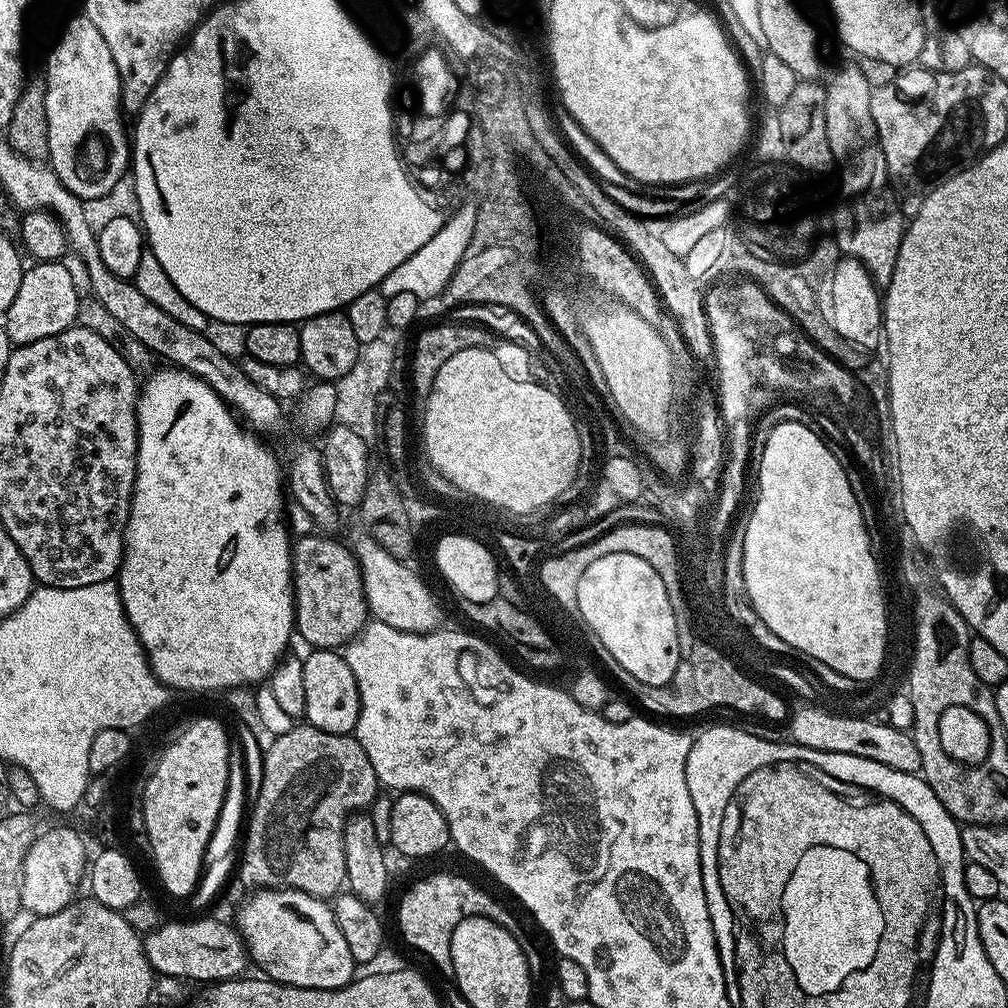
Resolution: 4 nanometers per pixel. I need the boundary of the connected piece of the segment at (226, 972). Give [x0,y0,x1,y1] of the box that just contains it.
[143,920,250,982]

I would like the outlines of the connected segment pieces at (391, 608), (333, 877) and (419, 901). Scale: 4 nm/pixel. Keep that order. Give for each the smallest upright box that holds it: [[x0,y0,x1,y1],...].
[[354,534,441,632],[236,722,380,900],[396,872,504,974]]

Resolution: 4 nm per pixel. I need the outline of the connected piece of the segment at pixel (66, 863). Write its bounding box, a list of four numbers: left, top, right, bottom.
[20,826,87,917]

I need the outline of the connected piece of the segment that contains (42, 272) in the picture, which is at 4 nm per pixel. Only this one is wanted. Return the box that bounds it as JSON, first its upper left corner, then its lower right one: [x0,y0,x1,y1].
[2,262,82,346]

